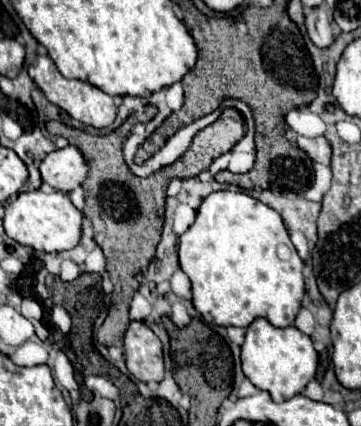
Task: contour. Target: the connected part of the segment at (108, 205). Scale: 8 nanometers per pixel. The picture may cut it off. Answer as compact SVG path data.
M48 122L46 130L52 136L64 136L72 146L76 146L88 166L88 178L84 180L82 188L86 192L86 210L84 214L90 218L90 222L94 224L94 238L102 248L104 256L106 256L106 270L110 274L110 280L114 284L114 292L112 292L112 306L108 310L108 316L100 328L100 336L104 338L106 346L122 346L124 342L124 332L126 326L130 322L128 318L128 304L132 296L122 296L122 294L134 294L138 290L140 284L140 274L144 270L144 266L152 260L154 252L156 252L156 244L162 232L162 218L164 216L164 202L166 202L166 186L168 186L168 178L160 178L160 172L146 176L146 188L154 188L156 194L156 204L150 192L146 192L142 188L142 180L138 176L134 176L124 158L122 158L122 136L118 132L110 132L104 136L92 136L84 130L76 130L70 126L64 126L62 122Z

